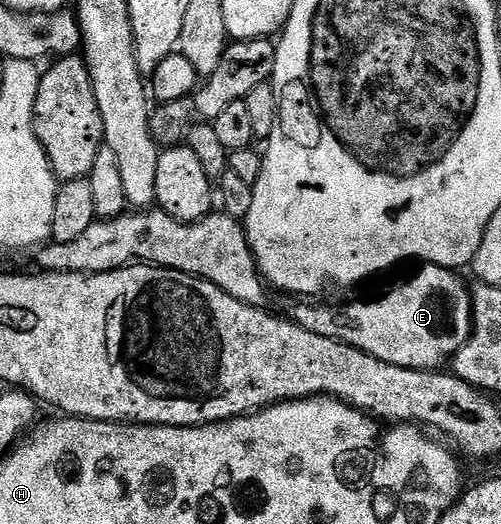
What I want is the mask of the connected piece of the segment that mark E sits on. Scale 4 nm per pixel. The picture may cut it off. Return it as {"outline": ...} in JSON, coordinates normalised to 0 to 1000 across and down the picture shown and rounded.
{"outline":[[[848,506],[838,511],[842,517],[834,525],[824,525],[810,536],[802,548],[786,552],[778,563],[768,563],[762,571],[745,571],[739,578],[697,578],[691,586],[655,586],[653,580],[641,578],[649,574],[593,574],[579,594],[573,594],[575,607],[583,609],[587,616],[595,616],[605,628],[613,628],[621,635],[637,635],[637,643],[661,643],[675,647],[679,655],[701,658],[709,666],[717,666],[725,674],[733,674],[741,681],[749,681],[756,689],[772,689],[780,697],[796,697],[798,700],[818,700],[830,708],[868,708],[886,702],[890,695],[902,687],[920,660],[936,649],[936,637],[944,634],[944,580],[940,576],[938,557],[928,555],[928,540],[918,532],[910,515],[892,510],[868,510],[862,506]]]}

